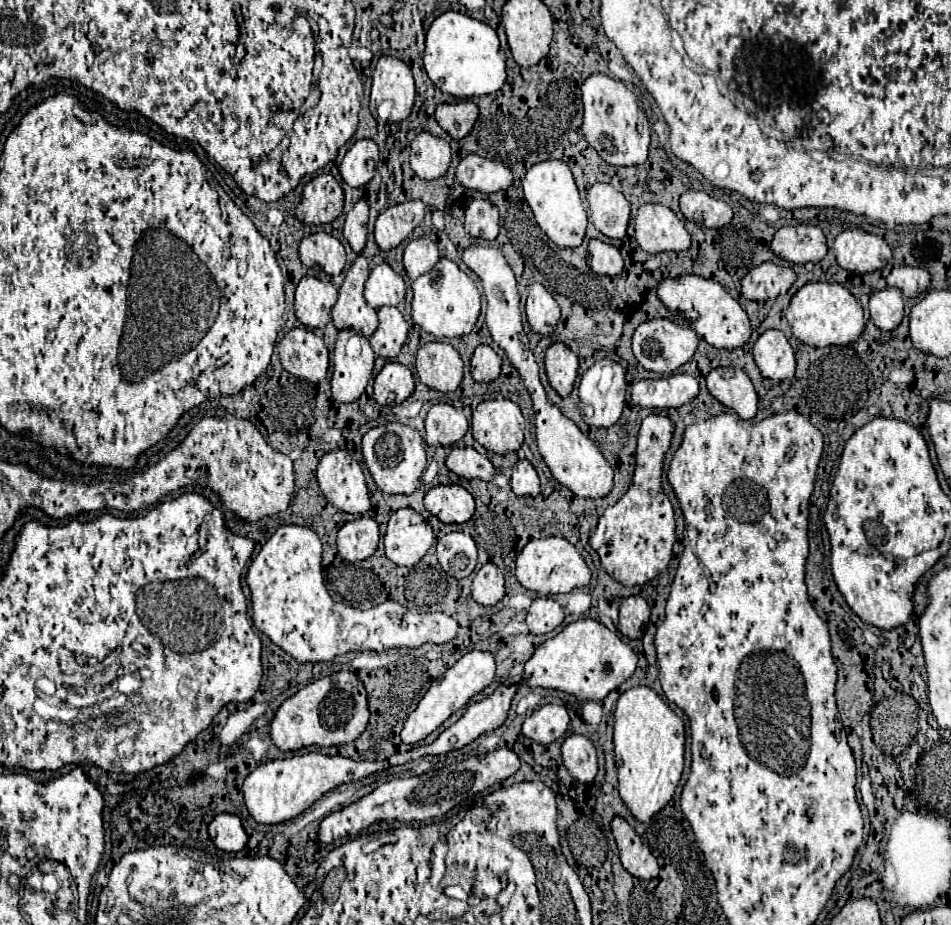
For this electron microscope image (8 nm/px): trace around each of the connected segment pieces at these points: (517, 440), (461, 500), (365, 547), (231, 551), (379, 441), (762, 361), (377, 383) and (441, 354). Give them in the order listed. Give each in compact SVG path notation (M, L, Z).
M512 400L480 402L472 412L474 438L494 454L508 454L524 442L524 416Z
M456 484L430 488L424 496L424 506L440 522L446 522L446 524L464 524L474 514L472 494L466 488Z
M370 516L346 522L336 534L338 554L348 562L360 562L374 554L378 546L378 524Z
M210 508L202 530L206 530L206 544L204 544L204 552L198 556L196 574L206 578L206 582L210 582L210 586L214 586L214 590L218 590L218 598L222 598L222 606L226 606L226 598L230 598L230 594L238 594L238 586L240 586L238 574L242 574L242 570L246 566L246 562L254 550L254 542L244 536L234 536L232 532L228 532L224 528L222 510L218 510L218 508Z
M388 422L368 430L362 438L362 454L376 486L386 494L412 494L426 468L426 450L420 432L402 422Z
M766 330L764 334L760 334L760 338L754 342L752 354L764 378L770 378L770 380L794 378L796 358L784 332Z
M388 362L374 380L374 400L380 406L400 404L414 392L414 376L410 368L398 362Z
M428 342L416 354L418 378L440 392L454 392L460 386L462 368L462 358L450 342Z

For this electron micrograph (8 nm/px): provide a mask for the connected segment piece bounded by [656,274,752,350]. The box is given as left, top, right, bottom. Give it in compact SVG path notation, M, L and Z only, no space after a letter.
M684 274L678 278L664 278L656 284L656 296L668 310L674 312L698 312L698 318L692 322L696 334L716 348L738 348L744 346L752 334L750 320L742 306L716 282L710 278L702 278L696 274Z

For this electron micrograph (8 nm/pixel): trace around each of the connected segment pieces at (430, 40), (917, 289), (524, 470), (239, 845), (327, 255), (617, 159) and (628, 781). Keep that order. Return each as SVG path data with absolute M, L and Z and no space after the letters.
M460 12L440 14L426 32L424 66L430 80L446 94L472 98L498 92L506 82L506 56L498 44L496 30L486 22L474 20Z
M894 266L888 274L888 286L902 290L904 296L914 298L926 292L930 284L930 274L924 268L912 268L912 266Z
M528 460L516 462L516 466L512 470L510 486L512 486L512 492L516 496L532 496L532 498L536 498L540 494L538 474L536 474L534 466Z
M218 814L208 826L208 834L214 846L224 852L240 852L248 842L242 822L234 814Z
M316 232L300 242L300 258L308 268L320 268L326 274L340 274L346 266L346 252L338 238Z
M592 74L582 84L584 122L582 132L588 144L612 166L636 166L646 162L650 144L650 124L644 108L634 92L630 92L620 80L606 74Z
M648 686L626 690L614 710L614 754L618 758L620 798L636 820L646 822L662 810L680 782L684 768L684 722Z

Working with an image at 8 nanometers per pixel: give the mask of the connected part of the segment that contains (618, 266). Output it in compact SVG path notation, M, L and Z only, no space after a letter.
M590 240L588 244L588 266L596 274L606 276L618 276L624 268L624 260L612 244L606 244L602 240Z

